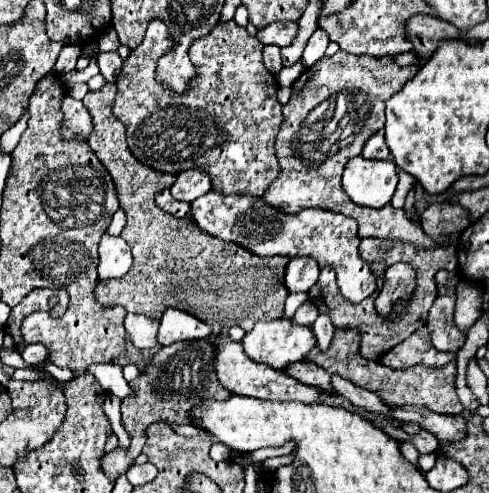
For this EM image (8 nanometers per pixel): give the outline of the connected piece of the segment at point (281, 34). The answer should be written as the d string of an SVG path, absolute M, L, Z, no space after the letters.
M286 21L286 23L270 23L262 29L258 29L256 37L264 43L264 45L280 45L286 47L292 43L294 35L298 33L298 25L294 21Z

